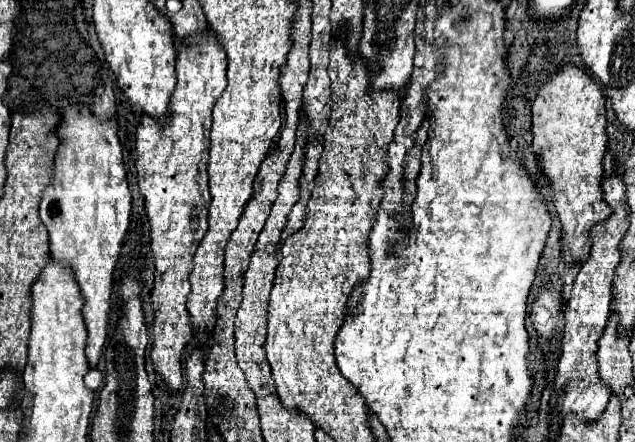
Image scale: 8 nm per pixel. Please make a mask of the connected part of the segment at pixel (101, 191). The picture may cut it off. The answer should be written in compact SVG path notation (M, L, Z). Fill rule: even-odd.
M90 108L86 110L66 110L60 132L60 148L54 160L54 184L46 188L40 202L40 218L48 228L50 236L50 252L52 260L70 268L74 280L84 298L84 324L88 330L86 342L86 358L90 368L98 366L98 358L102 354L106 336L108 336L108 316L112 308L112 284L114 270L120 258L120 250L124 244L124 236L130 224L130 190L126 180L126 170L122 164L122 150L118 140L118 124L116 122L100 122Z

